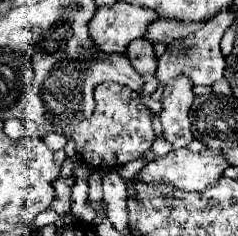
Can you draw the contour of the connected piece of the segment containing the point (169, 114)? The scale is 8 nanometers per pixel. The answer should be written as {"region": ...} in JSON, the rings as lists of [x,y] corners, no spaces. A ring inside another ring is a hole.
{"region":[[[177,76],[163,90],[163,136],[173,144],[173,148],[183,148],[193,140],[191,124],[189,124],[189,108],[193,104],[193,84],[185,80],[185,76]]]}

